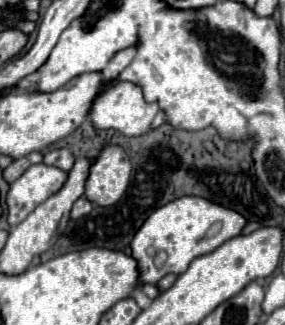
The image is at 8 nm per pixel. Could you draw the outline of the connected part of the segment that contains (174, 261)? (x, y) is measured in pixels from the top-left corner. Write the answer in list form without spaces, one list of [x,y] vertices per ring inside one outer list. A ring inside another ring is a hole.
[[[186,195],[158,207],[148,215],[130,243],[132,257],[138,259],[140,281],[158,283],[168,273],[184,273],[192,259],[210,253],[224,241],[240,235],[244,225],[246,217],[242,217],[242,213],[238,213],[236,209],[226,209],[224,205],[214,205],[204,197]]]

